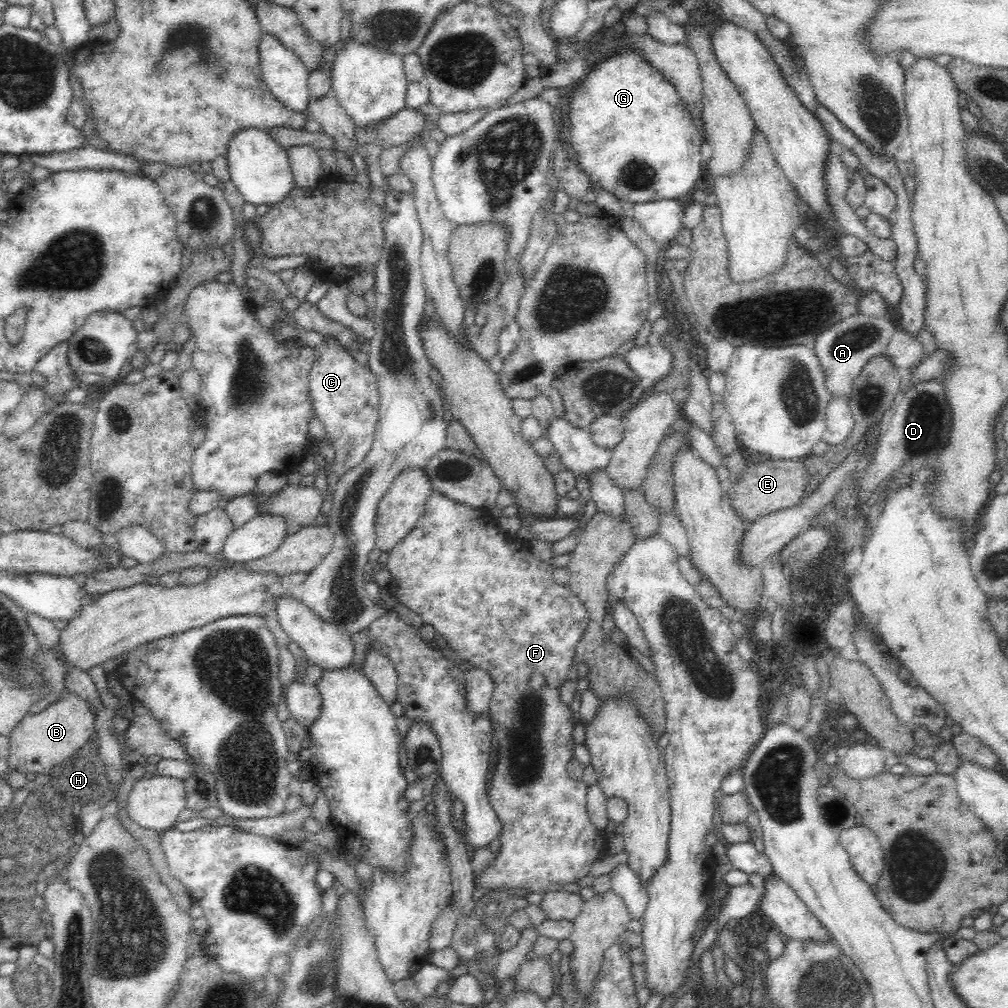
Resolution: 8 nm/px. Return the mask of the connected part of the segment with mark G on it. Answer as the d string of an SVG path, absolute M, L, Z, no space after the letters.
M636 47L633 49L622 49L604 60L592 63L591 70L578 83L576 92L574 92L571 99L572 101L567 104L566 111L568 120L570 120L570 138L568 138L568 144L572 144L572 155L575 158L577 166L589 176L590 181L594 181L594 183L612 193L618 199L632 203L643 203L660 199L680 199L685 201L692 194L694 188L705 181L705 163L700 156L700 146L702 146L703 137L698 132L697 126L693 123L691 112L679 97L676 87L669 80L666 80L658 70L655 70Z

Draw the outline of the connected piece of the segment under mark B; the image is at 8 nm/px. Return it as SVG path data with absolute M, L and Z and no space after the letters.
M67 692L58 701L52 701L41 712L30 713L11 730L9 757L7 763L9 771L18 770L27 773L48 774L66 758L74 756L94 734L94 718L96 711L90 707L86 699L82 699L75 692Z

